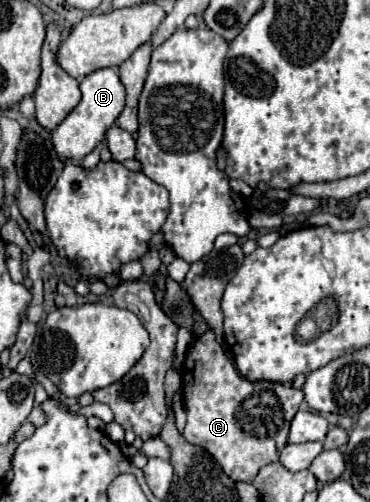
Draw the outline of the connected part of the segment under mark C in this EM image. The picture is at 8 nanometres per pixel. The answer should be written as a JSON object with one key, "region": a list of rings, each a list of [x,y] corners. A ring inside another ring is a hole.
{"region":[[[211,330],[193,344],[181,378],[181,392],[187,410],[183,436],[191,444],[205,448],[221,464],[227,476],[233,480],[253,482],[253,476],[257,476],[261,466],[279,460],[281,448],[287,444],[289,424],[303,400],[299,388],[265,380],[249,382],[225,356]]]}

